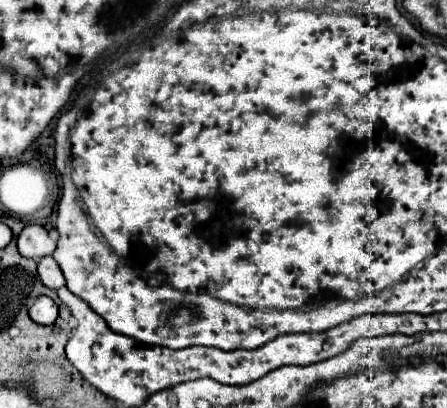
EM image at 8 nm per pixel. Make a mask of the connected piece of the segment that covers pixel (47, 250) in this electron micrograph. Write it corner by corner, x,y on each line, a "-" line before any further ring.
38,224
24,226
24,230
20,232
16,242
18,242
20,254
24,258
32,258
32,260
40,260
56,250
56,242
48,236
46,228
38,226

